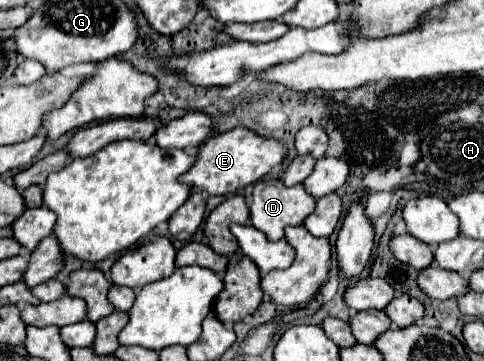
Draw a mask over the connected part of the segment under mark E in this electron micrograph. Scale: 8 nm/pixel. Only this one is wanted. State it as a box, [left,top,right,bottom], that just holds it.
[178,128,286,196]

